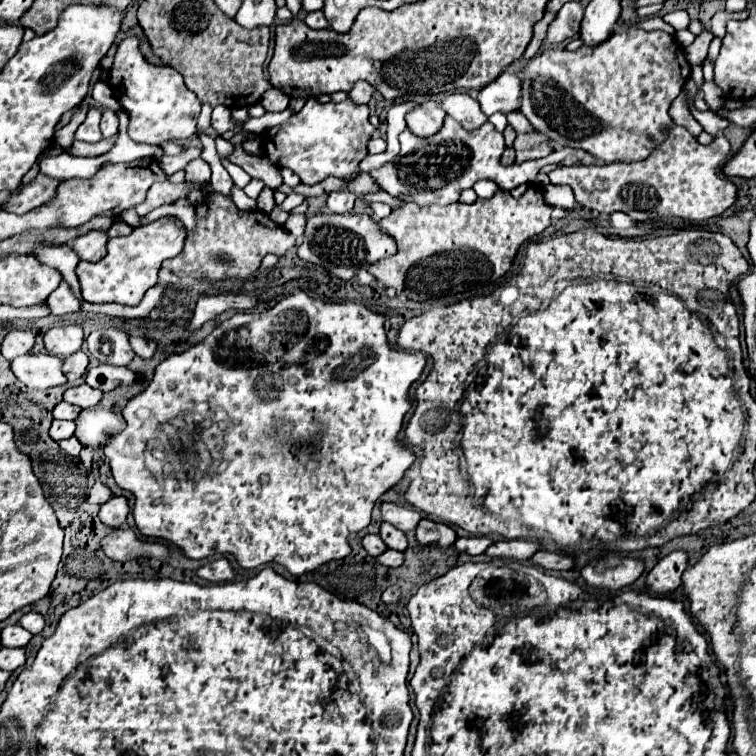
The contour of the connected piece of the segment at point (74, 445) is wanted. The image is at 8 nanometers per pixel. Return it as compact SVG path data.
M76 436L66 438L66 440L60 440L58 444L60 444L60 448L62 448L66 454L70 454L70 456L78 456L80 450L82 450L82 444L80 444L80 440L78 440Z

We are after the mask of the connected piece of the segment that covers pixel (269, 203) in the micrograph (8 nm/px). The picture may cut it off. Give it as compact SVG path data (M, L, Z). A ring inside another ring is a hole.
M265 186L257 198L257 207L266 213L269 213L275 206L274 191Z

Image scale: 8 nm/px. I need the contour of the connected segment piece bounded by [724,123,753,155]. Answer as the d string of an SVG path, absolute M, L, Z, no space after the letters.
M732 123L724 130L724 135L731 144L733 155L742 147L752 131L751 128L740 127Z

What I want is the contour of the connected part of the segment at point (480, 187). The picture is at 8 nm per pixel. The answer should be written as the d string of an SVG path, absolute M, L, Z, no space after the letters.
M480 180L474 184L474 192L478 194L478 198L492 198L498 190L500 186L494 180Z

